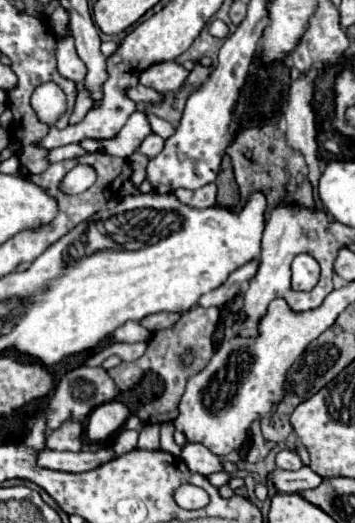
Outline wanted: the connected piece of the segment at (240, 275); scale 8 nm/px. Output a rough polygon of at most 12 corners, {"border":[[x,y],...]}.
{"border":[[258,259],[232,271],[220,287],[202,295],[198,305],[220,307],[246,287]]}

